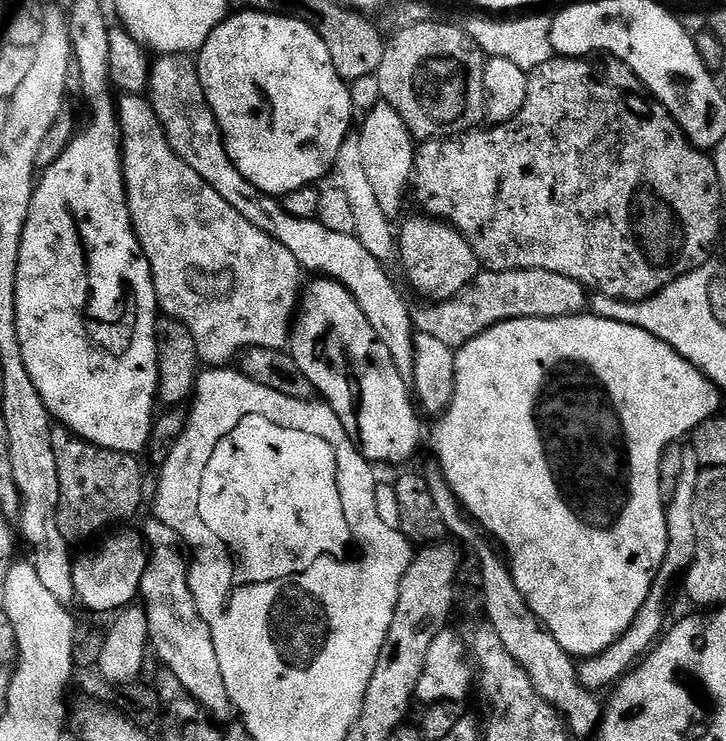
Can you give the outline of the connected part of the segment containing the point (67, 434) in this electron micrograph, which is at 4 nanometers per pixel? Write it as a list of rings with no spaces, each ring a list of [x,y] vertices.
[[[63,426],[53,427],[52,445],[60,483],[58,530],[69,545],[76,546],[95,532],[103,533],[116,526],[111,524],[128,520],[139,510],[144,500],[144,472],[133,453],[100,448]]]

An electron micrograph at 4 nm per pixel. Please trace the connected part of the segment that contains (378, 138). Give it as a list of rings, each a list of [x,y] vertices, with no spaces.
[[[382,102],[374,106],[363,119],[364,125],[358,128],[358,135],[362,142],[362,159],[366,165],[366,174],[382,210],[390,218],[396,218],[404,208],[404,199],[407,198],[408,192],[410,193],[412,173],[416,170],[417,145],[406,122],[402,122],[398,110],[394,110],[389,104]]]

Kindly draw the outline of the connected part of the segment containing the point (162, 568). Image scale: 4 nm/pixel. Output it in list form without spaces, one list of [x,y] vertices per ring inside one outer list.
[[[149,518],[145,522],[142,535],[149,550],[140,596],[145,600],[143,603],[148,614],[151,647],[155,655],[156,652],[160,655],[162,662],[160,664],[177,675],[182,685],[205,711],[217,721],[231,721],[234,716],[232,699],[226,690],[226,682],[222,682],[222,666],[218,666],[218,654],[214,650],[212,635],[194,602],[194,594],[188,585],[190,560],[182,547],[180,535],[170,530],[166,522],[155,518]]]

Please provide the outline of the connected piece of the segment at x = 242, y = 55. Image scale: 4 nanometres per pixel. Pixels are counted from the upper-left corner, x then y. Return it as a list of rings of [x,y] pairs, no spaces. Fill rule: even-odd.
[[[240,10],[229,15],[220,25],[206,38],[206,42],[200,47],[196,69],[200,71],[200,81],[204,87],[204,93],[208,99],[208,105],[224,136],[224,145],[228,156],[234,162],[236,169],[242,174],[242,178],[249,180],[258,190],[262,190],[267,196],[283,198],[289,192],[299,188],[307,188],[315,185],[324,175],[333,171],[338,150],[342,150],[342,142],[353,131],[352,115],[352,90],[351,87],[338,74],[330,58],[330,50],[326,50],[326,42],[322,42],[319,34],[309,26],[306,21],[298,20],[295,16],[282,16],[275,12],[253,12],[251,10]]]

